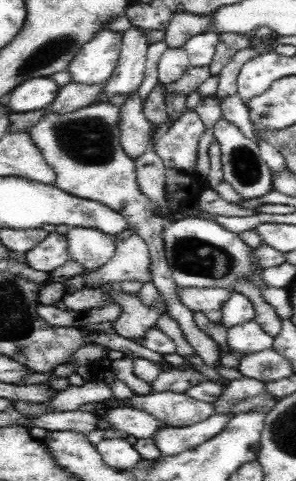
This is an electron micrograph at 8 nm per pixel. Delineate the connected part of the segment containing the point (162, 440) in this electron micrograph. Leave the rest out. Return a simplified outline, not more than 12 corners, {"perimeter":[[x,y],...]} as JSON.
{"perimeter":[[213,413],[188,427],[153,432],[161,457],[197,448],[223,430],[231,415]]}

